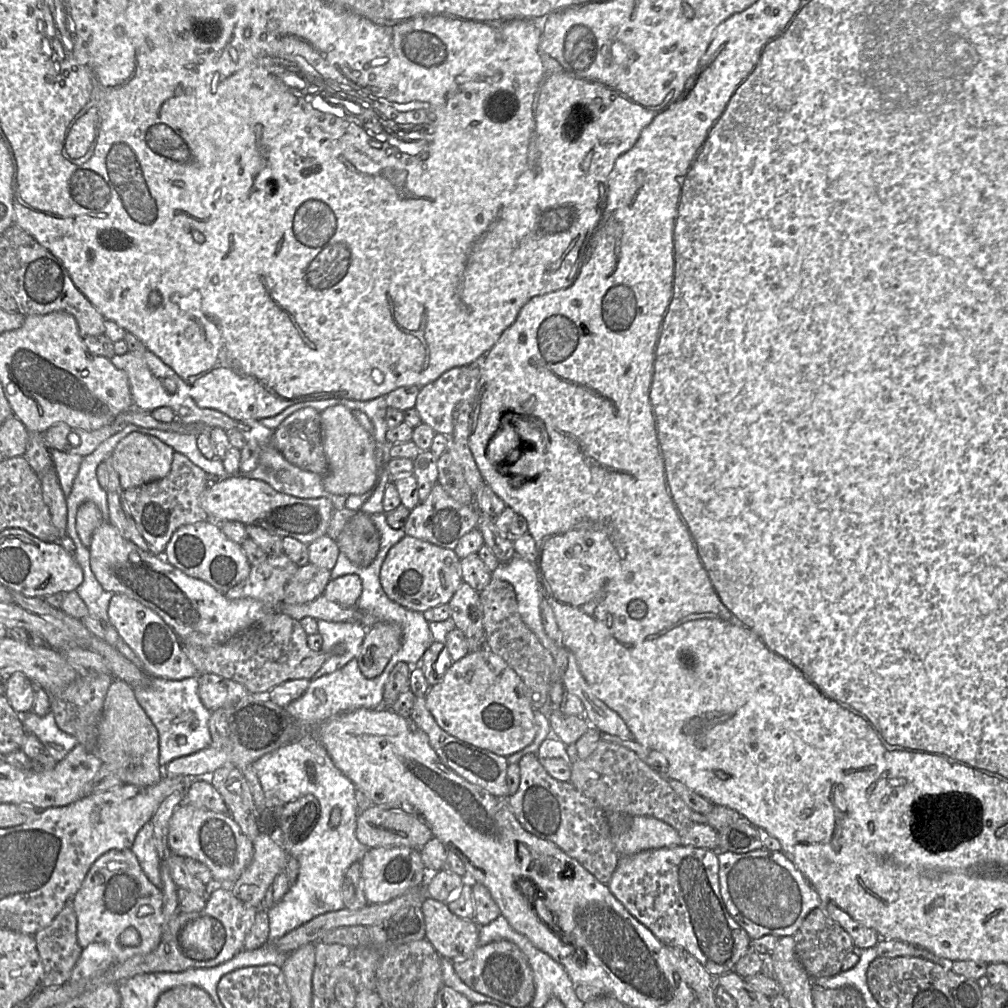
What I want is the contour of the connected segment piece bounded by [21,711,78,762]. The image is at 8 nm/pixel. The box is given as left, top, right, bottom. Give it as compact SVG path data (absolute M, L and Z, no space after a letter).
M30 711L21 717L27 733L35 735L56 762L64 759L78 745L75 737L58 728L52 711L42 717Z

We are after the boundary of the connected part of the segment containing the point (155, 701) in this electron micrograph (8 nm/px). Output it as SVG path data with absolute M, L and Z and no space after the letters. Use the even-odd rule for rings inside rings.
M149 677L146 686L133 688L137 702L158 731L159 763L163 770L171 761L205 749L212 743L208 728L211 711L202 704L198 686L199 677L183 680ZM179 736L186 738L186 742L182 745L177 742Z

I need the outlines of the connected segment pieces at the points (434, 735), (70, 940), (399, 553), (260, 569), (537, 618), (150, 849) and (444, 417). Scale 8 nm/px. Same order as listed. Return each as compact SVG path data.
M416 697L410 714L410 719L417 728L426 733L430 746L434 749L440 760L468 782L477 785L497 798L507 799L509 788L506 781L508 762L506 757L499 756L468 744L439 727L432 714L426 707L425 697Z
M69 900L50 925L34 936L44 971L45 988L56 988L70 980L83 948L77 938L77 917Z
M405 535L388 551L380 569L380 583L387 596L405 608L423 613L425 610L446 604L463 582L461 576L461 559L452 549L444 548L430 542Z
M286 555L268 556L258 565L251 566L249 576L224 595L229 600L252 598L269 609L283 603L284 589L299 567Z
M515 555L508 562L500 563L491 572L491 577L512 584L523 622L550 653L556 653L561 643L553 641L544 629L541 616L543 586L534 563Z
M150 821L137 834L131 850L148 879L160 888L160 859L156 849L153 825Z
M480 363L455 367L444 372L435 381L420 388L415 409L422 423L430 426L436 433L451 437L454 430L453 410L456 410L460 402L472 402L473 410L479 376Z

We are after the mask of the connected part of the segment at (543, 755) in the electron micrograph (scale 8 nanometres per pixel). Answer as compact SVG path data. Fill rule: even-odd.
M554 736L543 741L536 753L539 762L554 779L569 782L572 773L572 762L567 746Z

